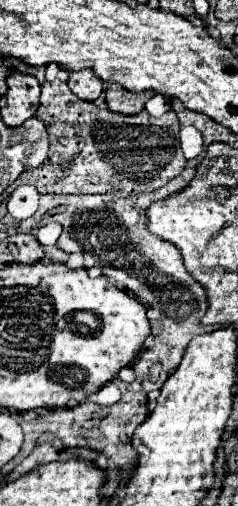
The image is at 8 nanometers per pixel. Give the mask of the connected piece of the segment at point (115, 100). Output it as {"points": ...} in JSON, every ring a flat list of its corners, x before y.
{"points":[[112,83,106,89,106,105,110,111,120,113,120,115,138,115,152,95,154,95,152,91,132,93,132,91,126,91,122,87,116,87,116,83]]}

